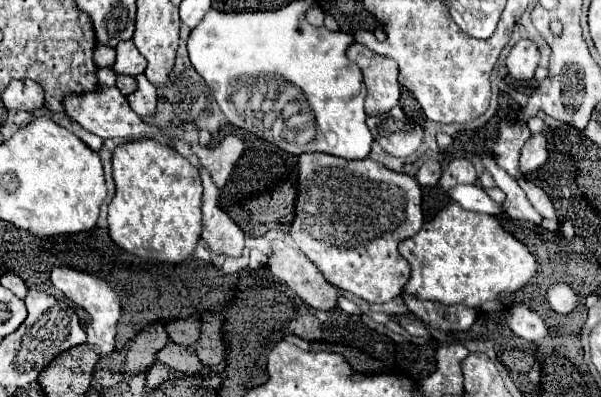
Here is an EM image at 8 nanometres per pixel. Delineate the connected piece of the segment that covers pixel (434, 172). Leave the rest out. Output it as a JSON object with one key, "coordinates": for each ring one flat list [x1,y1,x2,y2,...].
{"coordinates":[[425,161,419,167,415,177,417,177,419,185,423,185,423,187,435,187,439,177,441,177,441,165,439,165,439,161]]}

